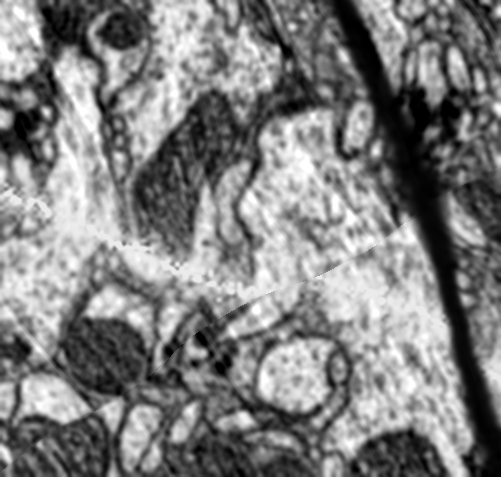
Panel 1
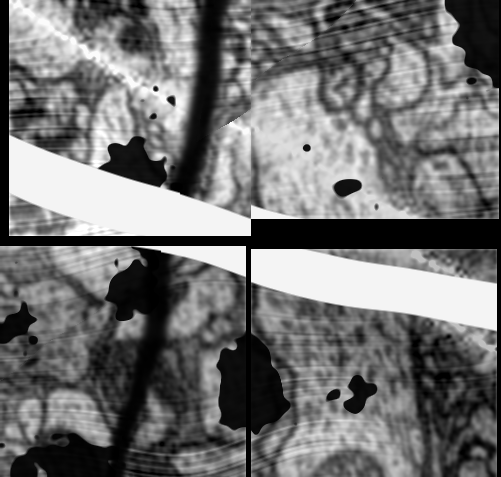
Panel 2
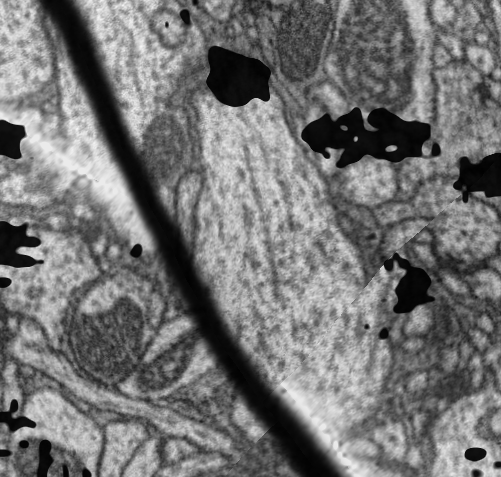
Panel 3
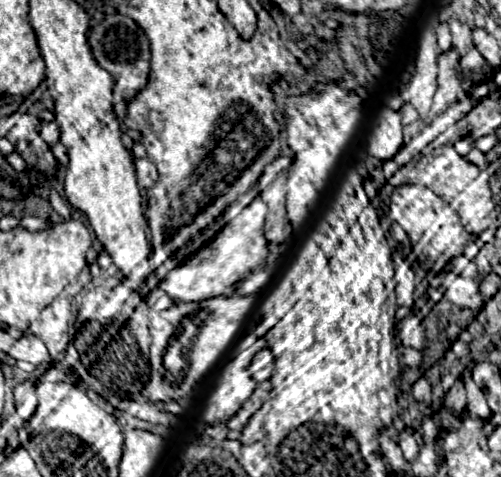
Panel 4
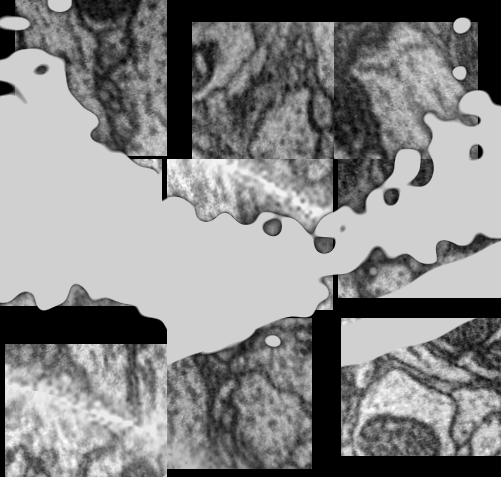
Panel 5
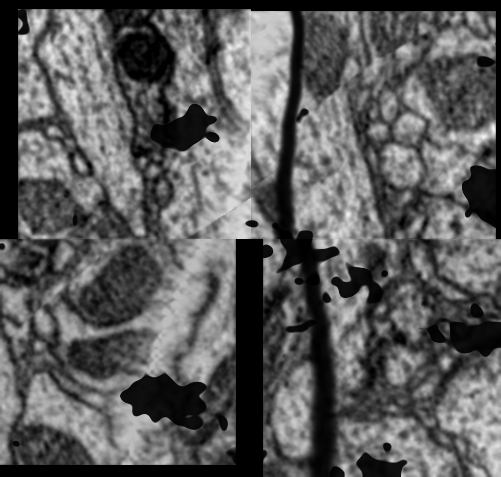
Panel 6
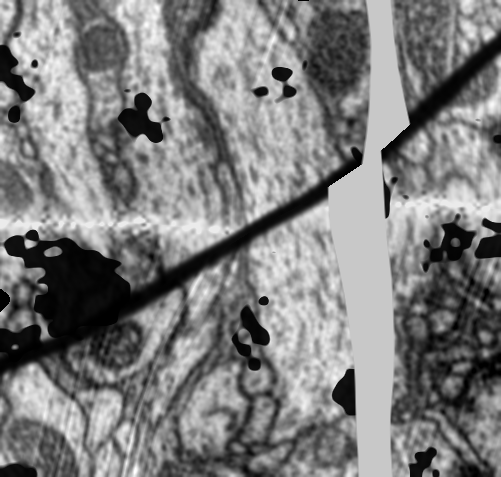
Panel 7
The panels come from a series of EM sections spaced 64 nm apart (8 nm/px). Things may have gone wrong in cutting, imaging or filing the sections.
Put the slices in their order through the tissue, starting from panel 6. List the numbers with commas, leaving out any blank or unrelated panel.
6, 7, 5, 3, 4, 1, 2

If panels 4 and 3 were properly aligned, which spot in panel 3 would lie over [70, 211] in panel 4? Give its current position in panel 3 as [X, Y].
[82, 207]

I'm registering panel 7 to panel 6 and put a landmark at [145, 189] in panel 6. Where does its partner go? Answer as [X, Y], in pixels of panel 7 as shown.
[103, 178]

